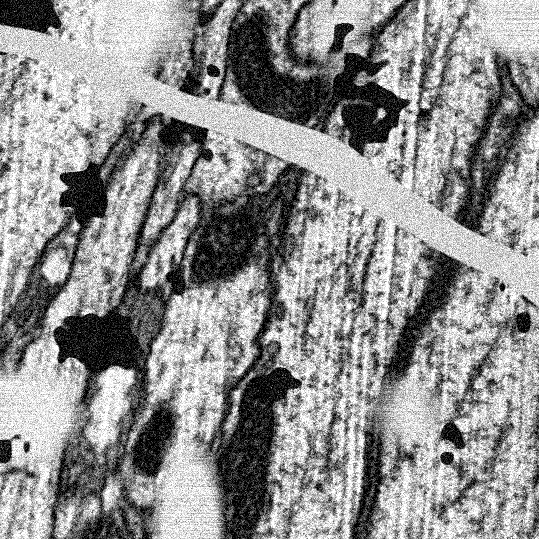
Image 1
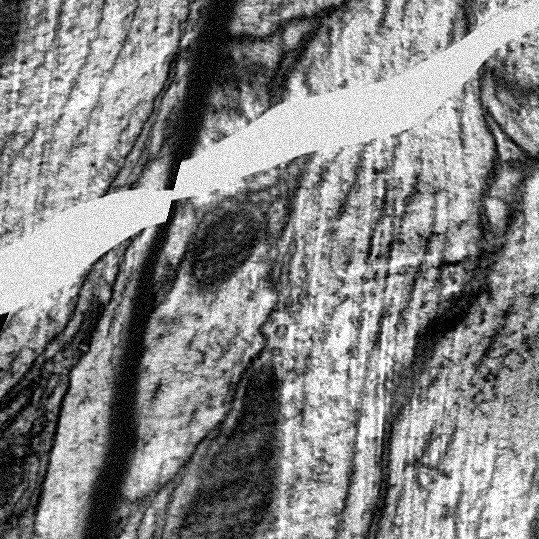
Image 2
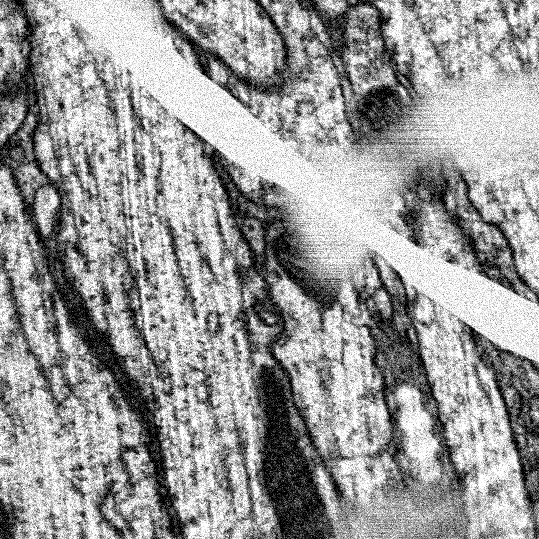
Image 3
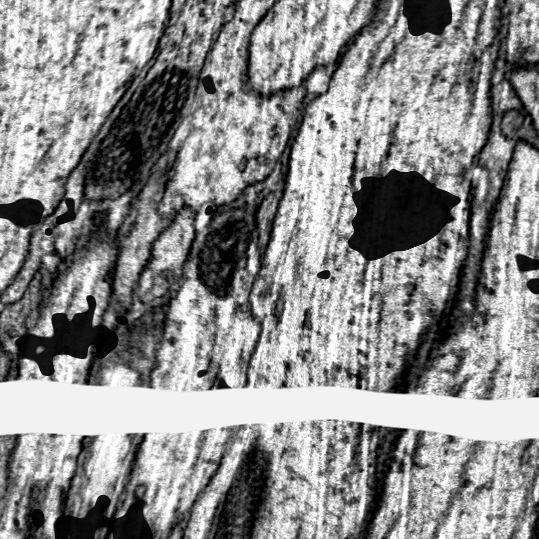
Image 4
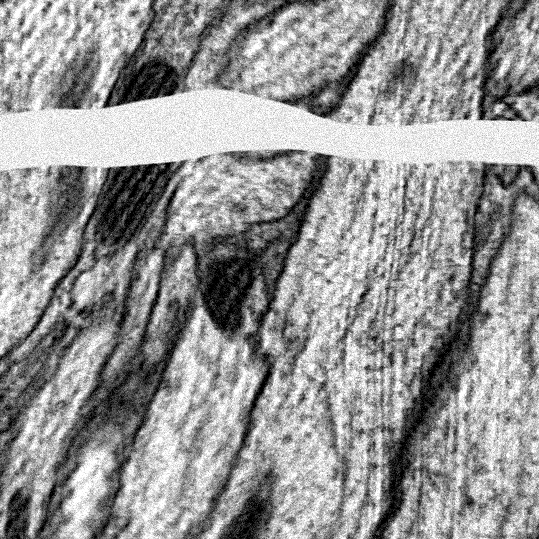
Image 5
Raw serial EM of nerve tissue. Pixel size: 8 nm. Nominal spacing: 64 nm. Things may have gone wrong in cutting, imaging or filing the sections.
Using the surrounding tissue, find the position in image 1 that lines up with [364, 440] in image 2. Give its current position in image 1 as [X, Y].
[353, 435]

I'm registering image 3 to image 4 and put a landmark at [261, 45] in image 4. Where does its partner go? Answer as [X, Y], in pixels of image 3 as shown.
[281, 57]

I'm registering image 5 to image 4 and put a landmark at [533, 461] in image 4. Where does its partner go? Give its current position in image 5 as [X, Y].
[532, 479]

